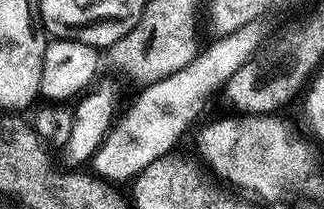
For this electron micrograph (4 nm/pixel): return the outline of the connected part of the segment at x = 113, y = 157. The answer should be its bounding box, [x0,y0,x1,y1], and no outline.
[91,20,266,183]

